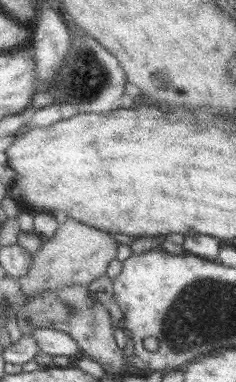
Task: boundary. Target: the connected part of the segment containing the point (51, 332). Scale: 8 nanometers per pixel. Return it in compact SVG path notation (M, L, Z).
M33 326L38 345L44 353L52 356L66 356L71 359L83 354L82 345L68 332L54 328L40 328Z

